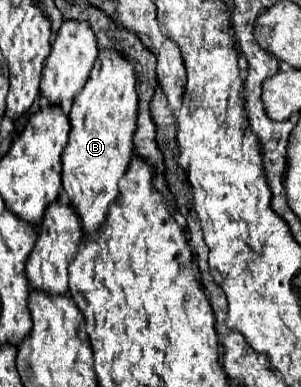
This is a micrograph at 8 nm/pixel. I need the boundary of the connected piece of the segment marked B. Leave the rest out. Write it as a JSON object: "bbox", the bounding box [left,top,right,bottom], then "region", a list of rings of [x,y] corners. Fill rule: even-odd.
{"bbox":[62,48,136,234],"region":[[[114,48],[98,50],[90,76],[68,114],[72,130],[62,154],[62,186],[82,220],[84,234],[102,226],[110,200],[118,196],[118,180],[124,176],[134,152],[136,110],[136,76],[130,60]]]}

